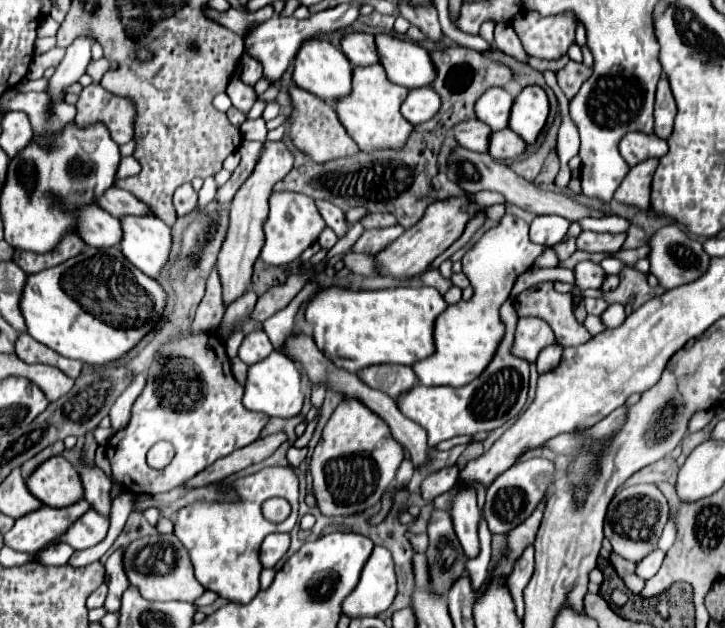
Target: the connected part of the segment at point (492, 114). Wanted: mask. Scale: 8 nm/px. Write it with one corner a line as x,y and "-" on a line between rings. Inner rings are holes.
493,87
491,91
485,91
479,101
475,103
475,113
479,121
487,123
491,131
503,131
509,127
507,119
511,115
511,103
513,95
509,95
505,89

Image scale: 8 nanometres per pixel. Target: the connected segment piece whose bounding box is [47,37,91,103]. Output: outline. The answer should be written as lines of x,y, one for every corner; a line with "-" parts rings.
79,37
75,39
63,57
63,61
57,65
55,75
49,79
47,95
51,101
63,101
65,99
65,89
81,79
85,75
87,65
91,61
91,39
89,37

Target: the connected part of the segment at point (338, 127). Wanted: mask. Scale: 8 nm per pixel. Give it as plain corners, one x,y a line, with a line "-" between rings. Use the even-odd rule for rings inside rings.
297,85
289,87
289,93
291,93
293,107
295,107
295,111
291,113
291,119
289,119
289,123
291,123
289,137
301,153
311,157
315,163
329,163
331,159
353,157
359,153
357,143
347,135
345,127
339,123
339,117
335,115
333,103
319,99
319,97
299,89

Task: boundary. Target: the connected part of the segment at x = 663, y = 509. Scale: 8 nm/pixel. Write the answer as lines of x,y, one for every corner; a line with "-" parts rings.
635,485
621,489
609,503
605,517
605,537
611,541
613,551
623,559
643,561
657,549
659,535
669,519
669,503
657,485

